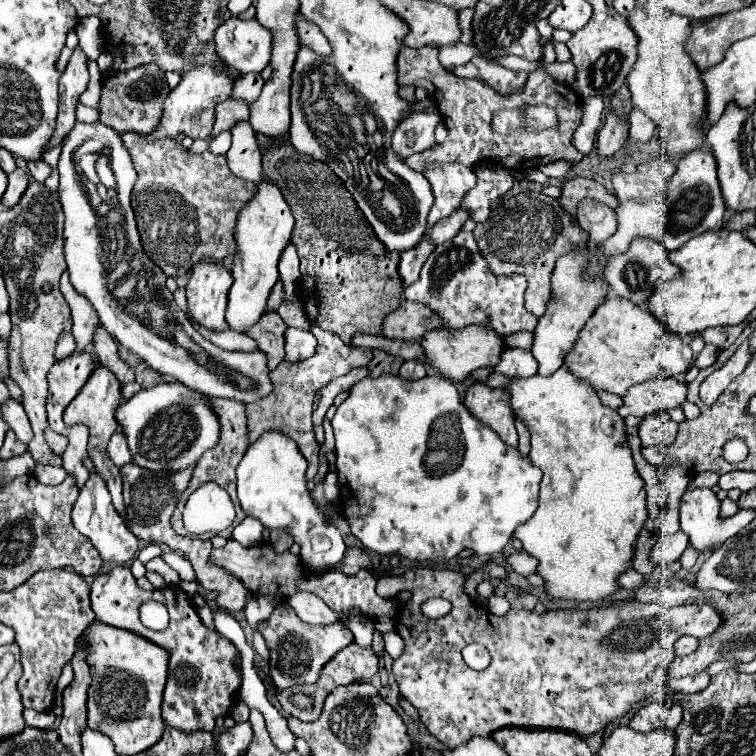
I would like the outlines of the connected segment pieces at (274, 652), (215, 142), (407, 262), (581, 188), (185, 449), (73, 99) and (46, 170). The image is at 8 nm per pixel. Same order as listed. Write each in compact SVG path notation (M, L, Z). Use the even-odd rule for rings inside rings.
M280 605L272 613L272 617L258 625L260 633L266 639L266 645L270 649L270 675L278 691L290 689L296 685L310 685L316 683L320 677L322 667L350 641L354 641L350 629L342 623L330 623L330 625L310 625L304 623L290 605Z
M222 131L220 135L206 139L206 141L208 141L208 149L216 155L224 155L230 149L230 133L228 131Z
M424 235L416 247L412 247L400 255L400 275L404 279L404 287L418 279L418 273L434 247L436 245L432 245L432 241L428 241L428 235Z
M572 177L572 179L566 179L566 181L564 181L560 203L564 205L564 209L566 209L568 213L574 215L578 201L580 201L580 199L586 199L586 197L596 199L596 201L600 201L600 203L606 203L606 205L612 207L612 209L618 205L616 195L608 193L608 189L606 189L602 183L594 181L594 179Z
M180 381L160 383L156 387L138 391L132 399L118 407L116 419L122 433L128 437L134 463L150 471L188 469L196 465L204 451L212 449L220 437L220 419L212 409L212 401L198 391L180 385Z
M78 45L72 53L72 59L66 65L66 71L60 77L60 105L58 105L58 121L56 121L56 131L54 139L48 147L58 145L74 127L76 117L74 109L78 103L78 97L86 91L88 85L88 57Z
M36 161L36 163L30 163L28 167L30 167L30 173L36 177L36 181L44 181L52 173L52 167L46 161Z

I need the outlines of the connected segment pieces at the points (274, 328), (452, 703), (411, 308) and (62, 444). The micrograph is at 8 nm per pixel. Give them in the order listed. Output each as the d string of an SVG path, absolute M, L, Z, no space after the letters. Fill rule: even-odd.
M266 311L262 319L248 331L248 335L256 339L260 351L268 355L268 369L276 369L276 365L284 361L284 333L286 323L274 311Z
M420 567L420 569L412 569L412 571L406 571L404 575L400 577L384 577L384 579L378 579L378 585L376 585L376 593L384 599L394 599L400 591L410 591L412 593L412 599L398 611L398 617L396 617L396 631L400 633L400 637L404 639L406 643L406 649L404 653L394 661L392 665L392 671L394 671L394 677L398 681L398 687L400 687L400 693L418 709L420 713L420 719L422 723L426 725L426 729L440 741L444 743L446 747L454 749L456 745L468 741L468 737L474 737L474 735L480 735L480 737L488 737L492 735L494 731L502 729L502 727L526 727L526 729L562 729L562 731L570 731L570 733L576 733L580 737L586 737L586 735L592 735L592 733L598 733L600 729L604 729L610 721L622 717L624 713L630 711L630 707L642 699L646 699L648 695L652 695L652 691L666 681L666 667L670 665L672 657L674 657L674 643L678 637L685 635L694 636L698 639L708 637L718 627L720 627L720 615L716 613L716 609L708 604L702 605L689 605L689 629L676 629L676 617L682 617L680 625L684 627L684 609L676 611L676 609L664 609L656 603L640 603L636 599L626 599L626 601L610 601L610 603L604 603L600 607L594 607L594 609L588 609L588 611L546 611L542 615L538 615L536 611L516 611L516 609L510 609L510 613L506 617L496 617L492 615L488 609L484 607L478 607L472 603L472 599L464 593L464 575L458 573L458 571L450 571L450 569L430 569L430 567ZM430 597L442 597L442 599L448 599L452 601L452 611L440 619L428 619L426 615L422 615L420 611L420 605L430 599ZM470 643L480 643L484 645L488 651L490 651L490 665L488 669L484 671L474 671L470 669L460 651L470 645Z
M406 299L400 309L392 311L384 319L381 336L420 343L420 337L424 337L426 331L434 331L440 327L442 321L436 319L436 313L432 313L428 305L420 305Z
M48 429L44 435L46 435L46 441L48 441L48 445L52 447L52 451L54 451L54 453L62 455L62 453L66 451L66 445L68 445L68 437L64 437L64 435L60 435L60 433L52 433L50 429Z

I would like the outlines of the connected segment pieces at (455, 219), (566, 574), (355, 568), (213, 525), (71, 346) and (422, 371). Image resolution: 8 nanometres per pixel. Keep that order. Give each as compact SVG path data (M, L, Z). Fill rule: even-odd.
M458 207L452 215L448 215L446 219L440 219L432 229L428 229L428 233L430 233L432 241L436 245L440 245L444 241L450 241L468 219L470 219L470 211L466 207Z
M560 367L548 377L514 377L508 391L512 395L510 403L516 417L524 419L532 435L530 461L544 473L540 485L540 507L516 529L514 537L518 537L524 549L538 559L536 573L544 579L548 597L592 603L608 599L620 589L618 577L632 569L636 541L648 519L644 481L640 481L640 475L636 473L626 443L624 419L614 409L602 405L590 383L574 377L566 367Z
M346 549L346 555L342 559L342 573L356 575L362 567L370 567L370 563L370 557L362 549Z
M214 481L200 485L186 501L184 527L188 533L220 533L234 521L234 505L224 487Z
M66 333L66 335L64 335L64 337L60 337L60 339L58 339L58 343L56 343L56 349L54 349L54 359L56 359L56 361L66 359L66 357L68 357L74 349L76 349L74 337L72 337L70 333Z
M404 361L398 375L404 379L422 379L426 375L426 367L420 361Z

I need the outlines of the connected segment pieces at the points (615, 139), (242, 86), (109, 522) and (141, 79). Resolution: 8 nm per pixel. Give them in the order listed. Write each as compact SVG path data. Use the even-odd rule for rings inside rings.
M608 111L606 123L598 133L598 153L614 155L618 149L622 149L622 145L628 139L628 129L630 129L630 121L620 121L616 113Z
M260 73L240 75L240 77L236 79L236 85L234 85L232 97L234 97L234 99L244 99L244 101L252 103L252 101L260 95L262 85L264 85L264 79L260 77Z
M92 467L88 481L84 483L84 487L80 489L80 495L72 507L72 523L74 527L86 535L92 545L96 545L96 549L100 551L100 557L104 561L114 561L118 565L126 565L130 563L136 553L138 553L138 539L134 537L134 533L124 525L122 517L118 515L118 511L112 505L112 497L108 491L106 481L100 477L98 469Z
M156 63L138 65L128 71L112 71L102 81L102 99L100 99L100 121L110 125L114 131L136 131L136 133L152 133L156 125L160 125L162 105L170 93L166 83L166 75Z

